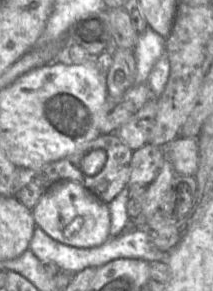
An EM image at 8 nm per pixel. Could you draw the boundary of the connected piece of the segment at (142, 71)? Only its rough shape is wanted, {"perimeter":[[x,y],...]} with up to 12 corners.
{"perimeter":[[148,26],[133,50],[134,85],[147,82],[166,38]]}

